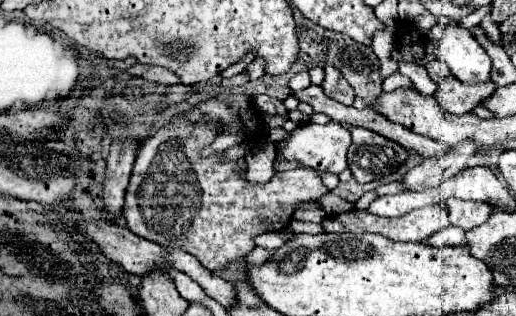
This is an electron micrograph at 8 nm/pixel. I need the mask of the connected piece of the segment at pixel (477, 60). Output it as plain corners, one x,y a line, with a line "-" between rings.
450,21
438,42
436,55
448,63
452,75
466,83
482,83
490,79
490,57
474,41
468,29

